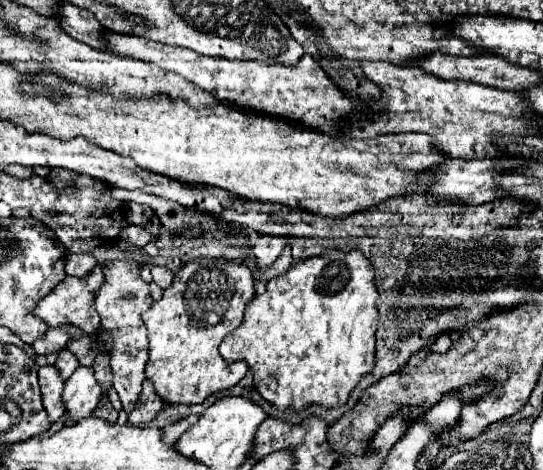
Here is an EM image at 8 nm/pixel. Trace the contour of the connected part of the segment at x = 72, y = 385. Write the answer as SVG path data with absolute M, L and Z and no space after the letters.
M80 365L74 371L74 375L66 381L66 387L62 393L62 401L70 411L70 419L74 421L80 421L82 417L92 415L100 397L102 397L102 389L94 377L94 369L84 365Z

